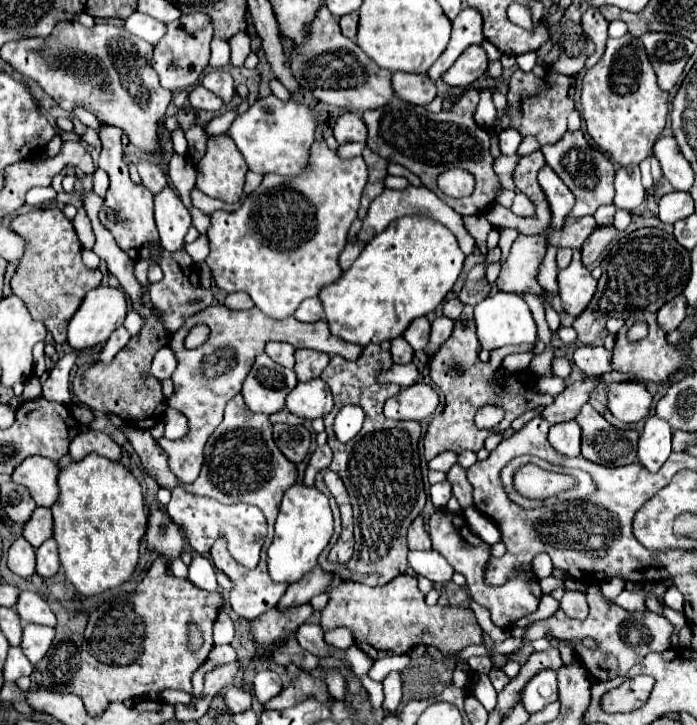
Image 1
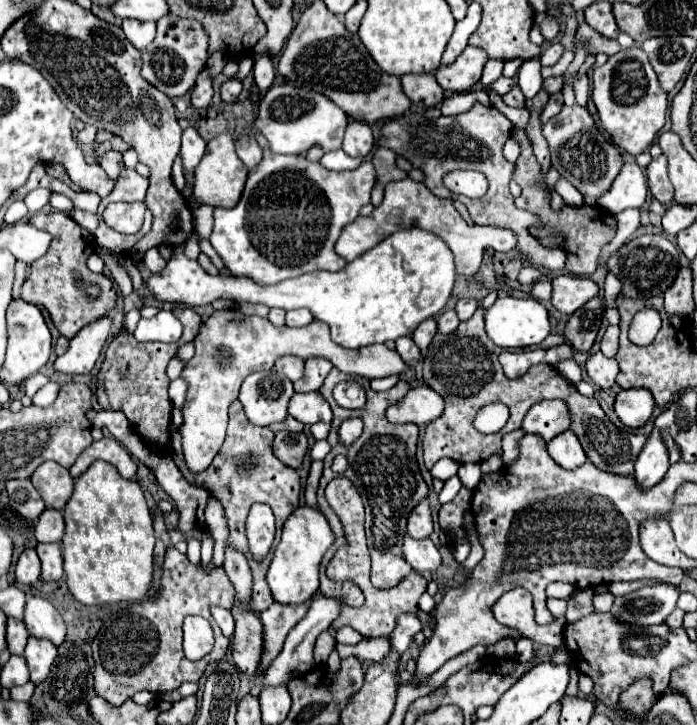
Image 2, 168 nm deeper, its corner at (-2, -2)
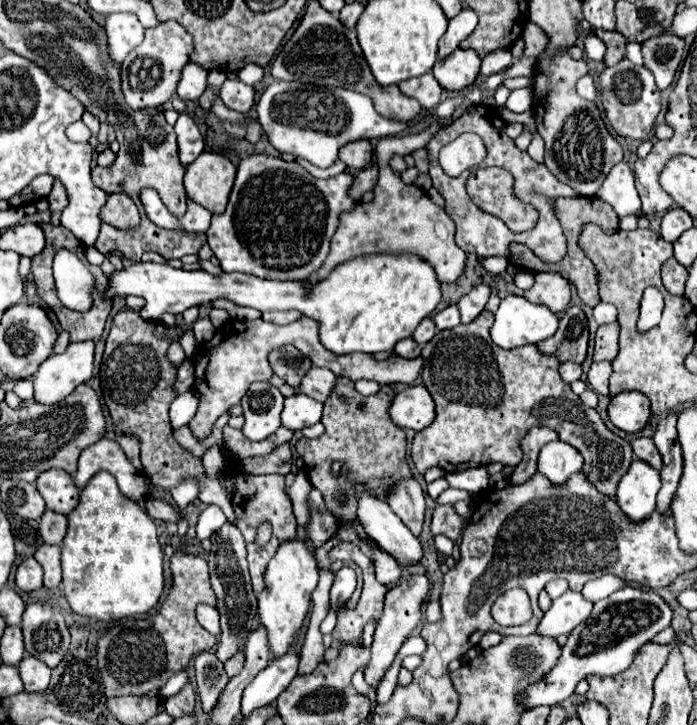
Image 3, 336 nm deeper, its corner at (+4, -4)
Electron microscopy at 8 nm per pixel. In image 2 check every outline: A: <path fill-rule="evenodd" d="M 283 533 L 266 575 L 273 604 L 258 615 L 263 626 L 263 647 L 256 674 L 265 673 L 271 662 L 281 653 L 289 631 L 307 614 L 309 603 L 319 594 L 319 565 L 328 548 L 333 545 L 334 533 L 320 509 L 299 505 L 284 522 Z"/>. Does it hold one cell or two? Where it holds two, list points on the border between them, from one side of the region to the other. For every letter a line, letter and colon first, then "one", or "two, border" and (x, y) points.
A: two, border (273, 601), (278, 604), (303, 604), (307, 601), (309, 602)

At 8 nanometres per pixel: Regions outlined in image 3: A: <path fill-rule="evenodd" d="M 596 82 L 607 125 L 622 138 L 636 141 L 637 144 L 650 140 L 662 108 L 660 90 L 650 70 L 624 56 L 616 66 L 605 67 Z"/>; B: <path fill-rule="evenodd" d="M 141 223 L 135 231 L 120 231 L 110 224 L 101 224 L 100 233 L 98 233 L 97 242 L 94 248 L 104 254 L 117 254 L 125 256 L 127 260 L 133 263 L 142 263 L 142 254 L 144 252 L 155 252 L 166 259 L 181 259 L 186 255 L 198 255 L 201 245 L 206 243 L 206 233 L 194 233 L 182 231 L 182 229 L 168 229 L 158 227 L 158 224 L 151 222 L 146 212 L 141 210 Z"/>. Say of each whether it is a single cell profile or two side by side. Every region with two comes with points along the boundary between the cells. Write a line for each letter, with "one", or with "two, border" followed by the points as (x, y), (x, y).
A: one
B: one

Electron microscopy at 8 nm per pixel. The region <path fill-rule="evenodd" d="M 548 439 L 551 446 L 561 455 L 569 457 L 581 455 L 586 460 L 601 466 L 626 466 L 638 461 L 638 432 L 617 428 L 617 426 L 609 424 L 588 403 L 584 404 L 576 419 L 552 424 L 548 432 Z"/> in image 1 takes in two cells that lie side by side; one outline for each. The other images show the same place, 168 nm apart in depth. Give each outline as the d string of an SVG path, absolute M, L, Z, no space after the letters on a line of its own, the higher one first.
M584 404L576 418L582 428L580 455L595 464L618 467L638 461L639 434L609 424L591 404Z
M576 419L552 424L548 432L551 446L561 455L569 457L580 455L581 437L582 428Z

